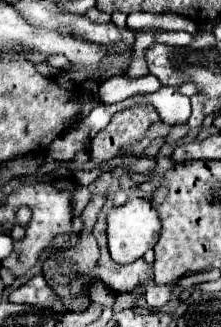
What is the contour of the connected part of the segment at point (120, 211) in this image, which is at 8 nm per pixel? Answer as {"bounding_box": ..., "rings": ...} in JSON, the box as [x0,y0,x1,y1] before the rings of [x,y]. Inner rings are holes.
{"bounding_box":[106,198,160,264],"rings":[[[146,198],[128,200],[124,206],[116,206],[106,214],[106,236],[108,236],[108,250],[116,264],[130,264],[146,254],[146,250],[154,248],[160,234],[160,222],[156,210],[150,206]]]}

